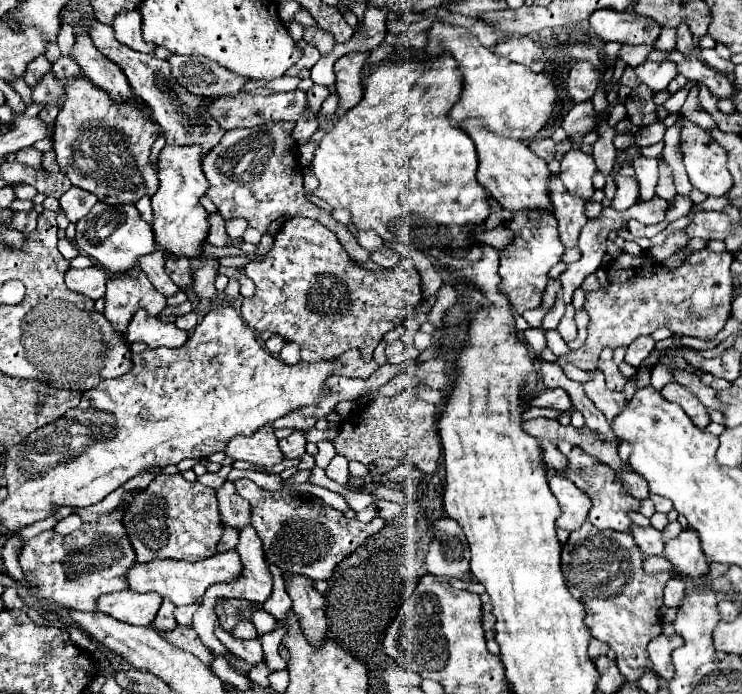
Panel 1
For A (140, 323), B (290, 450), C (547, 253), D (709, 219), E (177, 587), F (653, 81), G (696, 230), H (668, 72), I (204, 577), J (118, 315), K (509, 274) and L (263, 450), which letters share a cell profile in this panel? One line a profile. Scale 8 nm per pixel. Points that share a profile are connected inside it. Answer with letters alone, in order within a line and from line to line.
A
B
C K
D G
E I
F H
J
L

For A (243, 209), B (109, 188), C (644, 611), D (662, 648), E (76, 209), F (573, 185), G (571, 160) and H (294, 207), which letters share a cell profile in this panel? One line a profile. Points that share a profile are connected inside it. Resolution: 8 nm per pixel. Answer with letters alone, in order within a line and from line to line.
A H
B
C
D
E
F G

